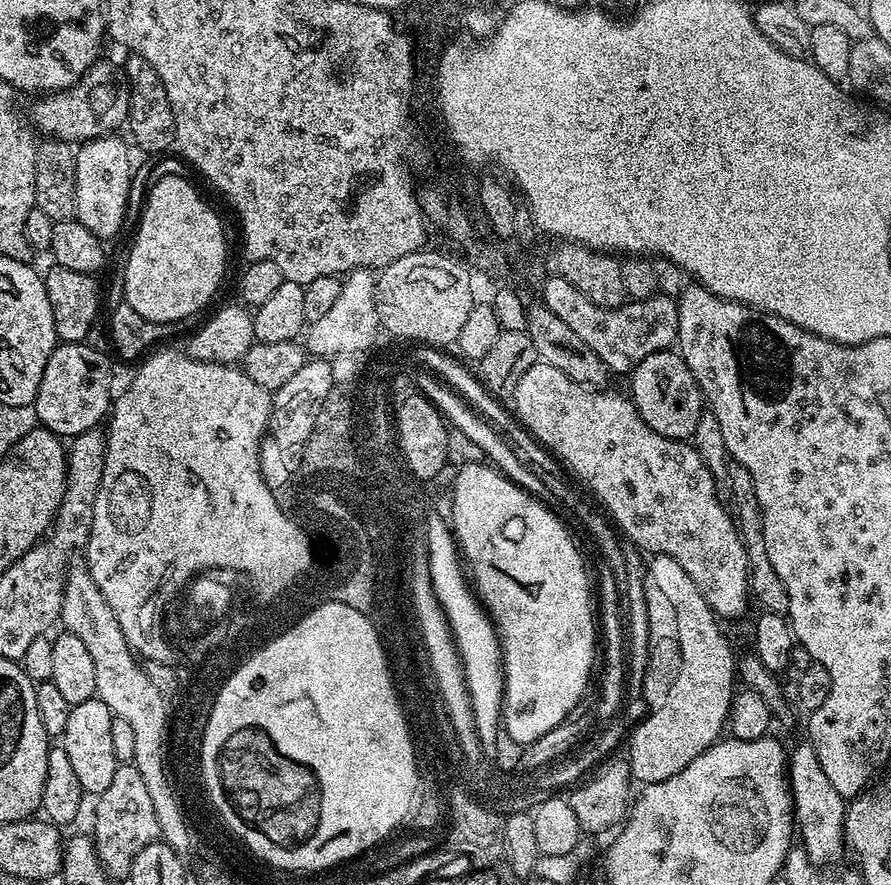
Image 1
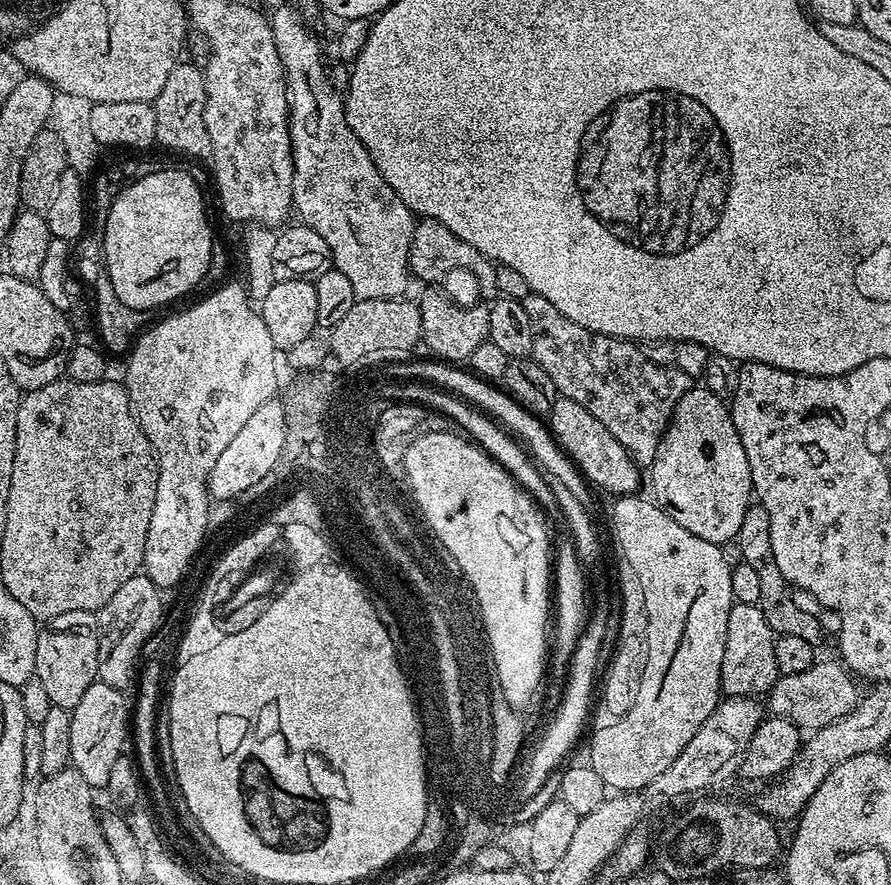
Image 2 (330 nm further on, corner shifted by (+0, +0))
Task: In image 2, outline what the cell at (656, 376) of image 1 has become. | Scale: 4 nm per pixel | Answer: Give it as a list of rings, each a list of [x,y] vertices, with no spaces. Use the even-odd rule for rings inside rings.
[[[694,386],[689,392],[682,394],[682,398],[678,398],[678,406],[674,406],[668,429],[660,439],[658,454],[654,454],[650,471],[654,503],[666,514],[670,514],[670,518],[674,518],[678,526],[690,530],[690,534],[698,534],[698,538],[706,538],[706,542],[721,546],[727,545],[727,540],[728,543],[735,541],[742,526],[742,518],[746,518],[746,510],[753,503],[754,493],[750,462],[746,462],[742,438],[738,438],[729,405],[723,399],[703,386]]]

